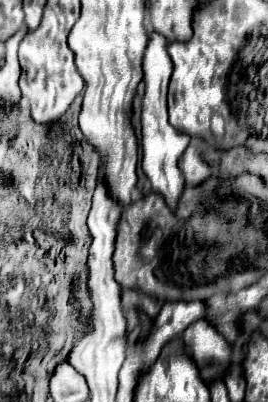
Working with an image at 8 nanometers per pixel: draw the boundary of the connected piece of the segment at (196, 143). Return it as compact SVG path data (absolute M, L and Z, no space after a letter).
M192 139L190 147L186 149L186 153L180 159L180 169L186 177L186 185L202 183L210 177L210 167L202 159L202 147L204 147L202 139Z

